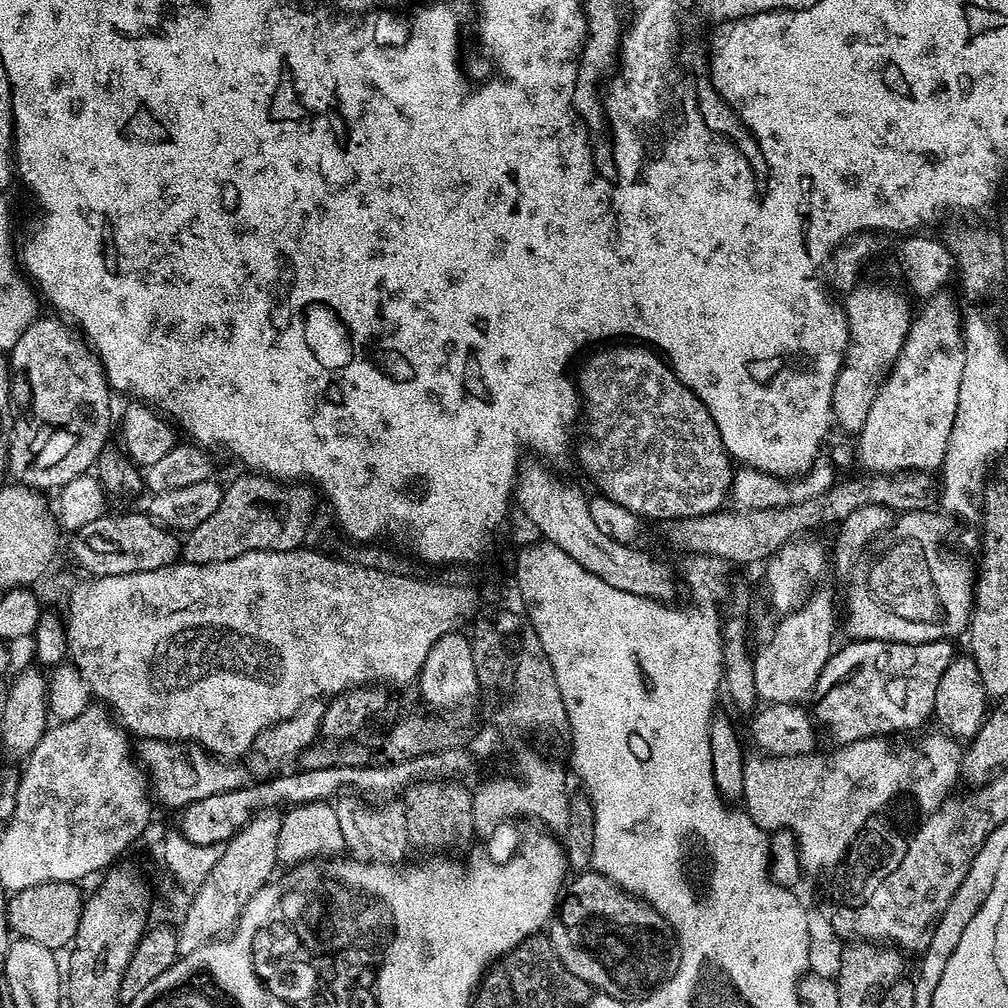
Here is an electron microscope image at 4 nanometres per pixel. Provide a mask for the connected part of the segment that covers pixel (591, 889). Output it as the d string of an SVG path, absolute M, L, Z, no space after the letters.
M595 870L581 871L571 877L558 904L558 918L551 921L551 928L552 948L558 954L562 966L566 966L570 974L578 974L578 978L582 978L582 982L589 984L597 993L606 996L629 998L647 994L676 971L676 961L680 959L676 932L668 925L666 918L640 897L623 892L614 882Z

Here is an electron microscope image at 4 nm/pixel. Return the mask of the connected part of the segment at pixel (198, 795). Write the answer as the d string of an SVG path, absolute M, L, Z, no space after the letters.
M145 739L142 746L142 762L151 795L157 803L164 803L175 810L182 810L196 801L213 794L238 789L247 785L248 772L236 762L225 762L212 757L205 749L194 748L184 753L181 743L162 739Z

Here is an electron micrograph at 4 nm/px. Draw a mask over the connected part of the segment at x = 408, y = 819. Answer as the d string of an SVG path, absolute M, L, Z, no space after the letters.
M448 778L421 780L407 789L402 796L404 821L408 827L408 843L413 849L425 848L428 854L452 854L455 848L464 848L476 836L472 813L472 792Z

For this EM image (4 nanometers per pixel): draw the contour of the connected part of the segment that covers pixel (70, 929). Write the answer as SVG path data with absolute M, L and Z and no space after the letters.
M42 882L42 886L30 886L21 892L11 893L7 901L8 927L19 939L38 942L38 946L46 946L53 950L67 949L72 943L78 930L78 918L82 918L85 893L80 893L81 885L70 882Z

